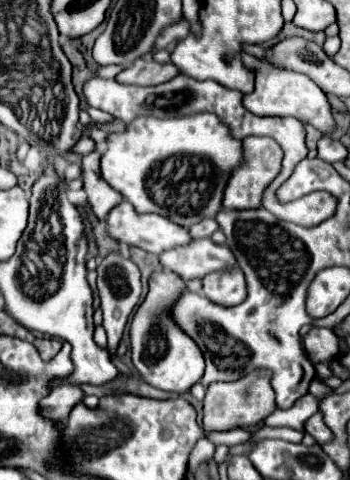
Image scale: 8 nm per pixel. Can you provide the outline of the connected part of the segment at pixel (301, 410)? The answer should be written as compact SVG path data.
M304 395L302 399L298 399L290 409L278 409L274 411L264 423L268 427L292 427L292 429L298 429L302 431L304 429L304 423L308 417L312 417L316 411L318 411L318 405L320 401L328 397L328 395Z

